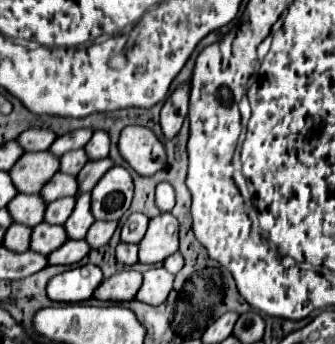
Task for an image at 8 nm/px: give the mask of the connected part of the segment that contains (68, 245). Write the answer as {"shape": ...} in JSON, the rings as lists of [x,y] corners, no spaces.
{"shape":[[[66,240],[60,248],[56,248],[48,256],[48,264],[74,264],[82,260],[90,252],[86,240]]]}

